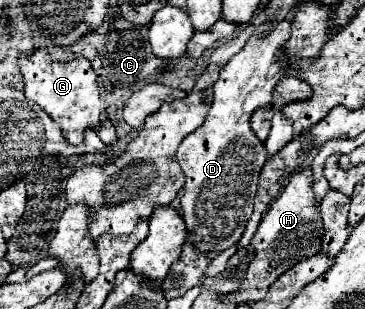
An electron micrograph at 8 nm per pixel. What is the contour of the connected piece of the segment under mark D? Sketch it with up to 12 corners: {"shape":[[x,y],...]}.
{"shape":[[265,21],[179,145],[187,239],[165,281],[199,283],[251,219],[269,155],[249,119],[289,63]]}

